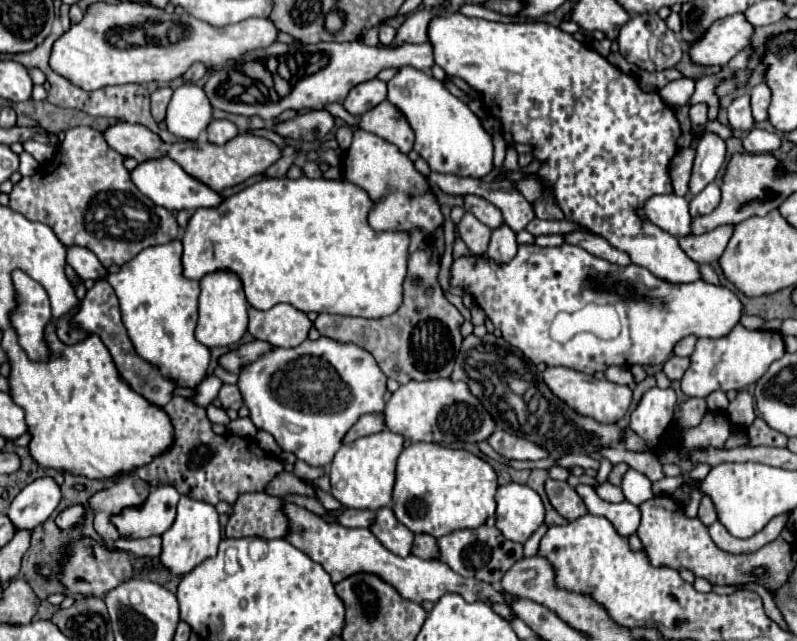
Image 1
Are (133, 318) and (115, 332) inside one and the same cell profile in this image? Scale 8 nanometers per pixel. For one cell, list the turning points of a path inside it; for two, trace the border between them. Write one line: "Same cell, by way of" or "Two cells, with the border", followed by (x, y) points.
Two cells, with the border (106, 277), (108, 283), (112, 285), (118, 296), (121, 318), (136, 351), (144, 359), (158, 367), (164, 375), (176, 381), (178, 385)

